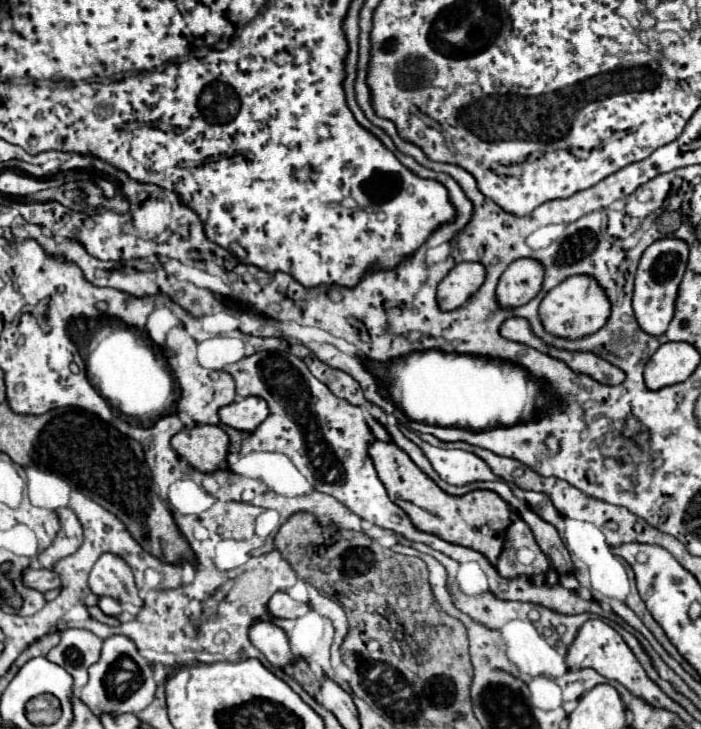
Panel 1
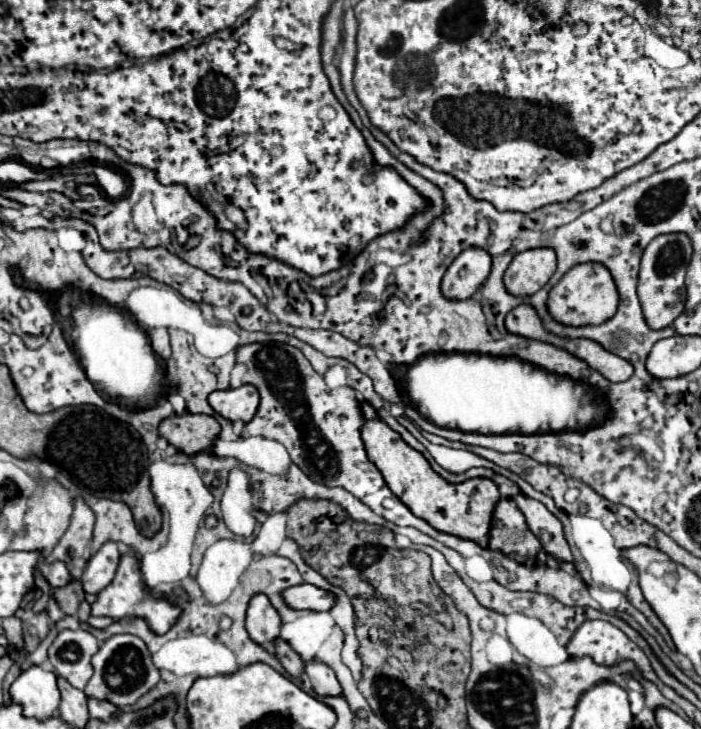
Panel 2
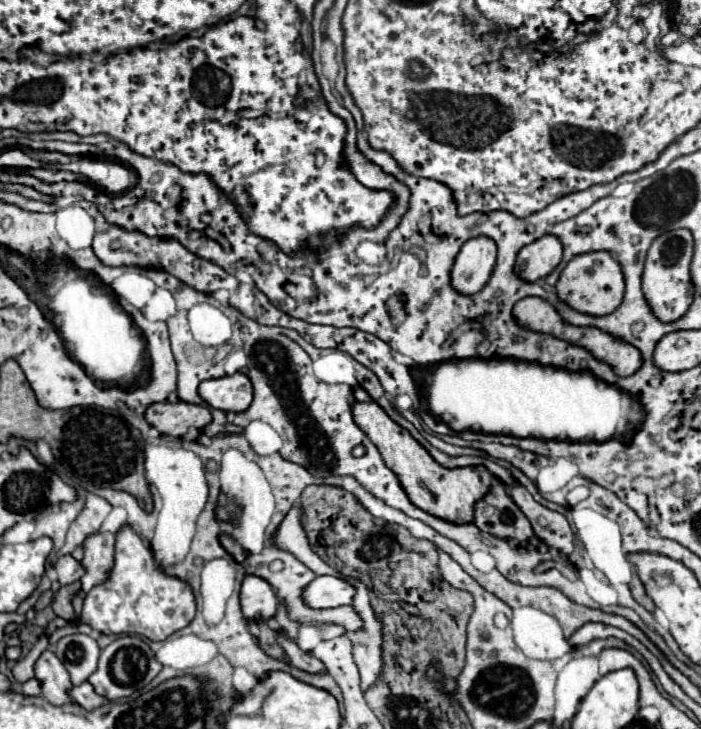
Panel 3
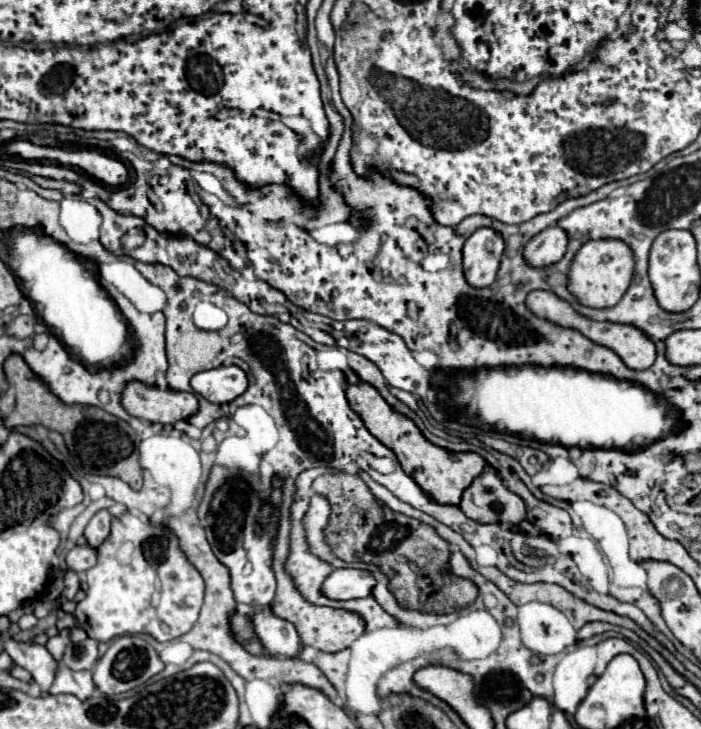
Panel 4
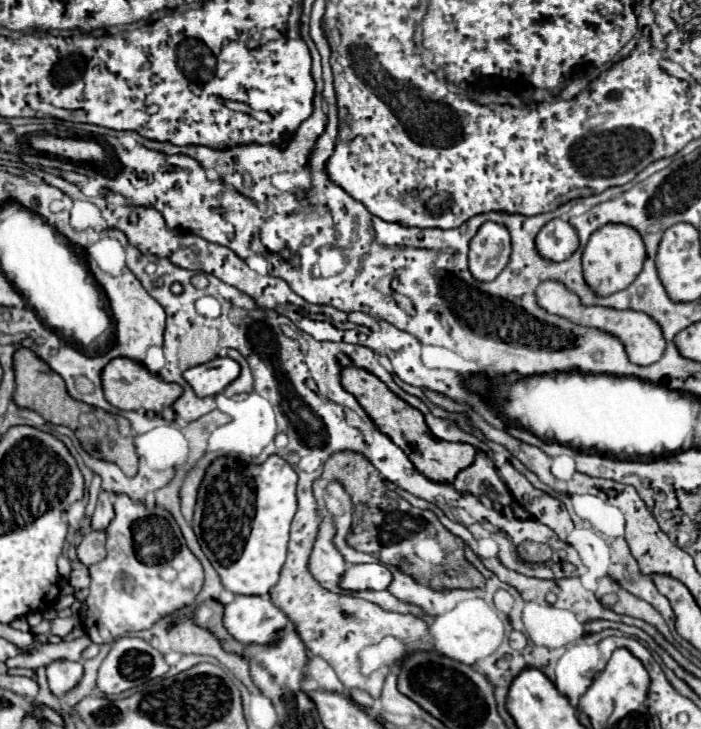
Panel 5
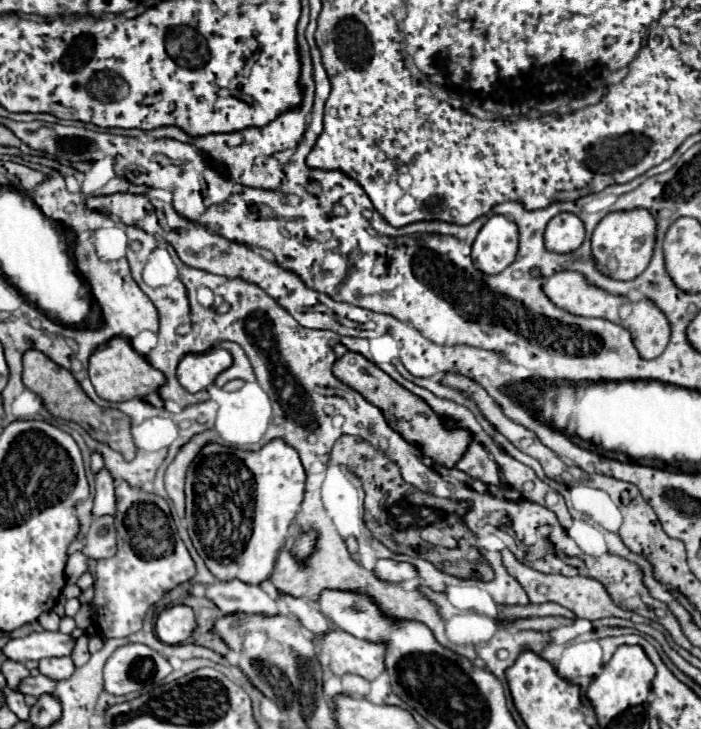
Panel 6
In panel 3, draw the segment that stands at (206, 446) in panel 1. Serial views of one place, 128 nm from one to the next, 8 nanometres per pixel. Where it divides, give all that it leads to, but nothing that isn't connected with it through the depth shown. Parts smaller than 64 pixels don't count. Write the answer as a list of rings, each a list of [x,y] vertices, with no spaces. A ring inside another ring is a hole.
[[[160,402],[160,404],[150,404],[144,412],[144,418],[148,420],[150,426],[158,428],[160,434],[170,434],[172,438],[180,438],[186,434],[190,426],[196,426],[202,430],[206,424],[212,422],[210,410],[200,404],[190,404],[190,402]]]

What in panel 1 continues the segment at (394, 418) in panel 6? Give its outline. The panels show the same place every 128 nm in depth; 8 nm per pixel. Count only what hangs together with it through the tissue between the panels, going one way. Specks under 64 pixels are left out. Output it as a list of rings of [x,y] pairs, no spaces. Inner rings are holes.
[[[372,440],[368,446],[368,454],[376,466],[378,478],[386,486],[386,492],[394,504],[398,504],[412,520],[412,524],[422,530],[440,536],[446,542],[468,546],[472,550],[482,552],[492,564],[496,564],[504,540],[506,528],[512,522],[510,506],[492,490],[474,490],[464,496],[446,494],[432,478],[428,478],[412,460],[410,456],[398,448],[392,440]]]

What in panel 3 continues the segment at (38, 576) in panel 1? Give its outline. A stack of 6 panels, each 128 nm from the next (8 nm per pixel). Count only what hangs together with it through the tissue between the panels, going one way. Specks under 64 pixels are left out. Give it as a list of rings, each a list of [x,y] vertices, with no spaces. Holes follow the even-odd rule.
[[[68,554],[68,556],[60,556],[58,562],[56,562],[58,580],[60,580],[60,584],[64,584],[64,586],[80,580],[84,572],[86,572],[86,568],[84,568],[78,560],[74,560],[74,556],[70,556],[70,554]]]

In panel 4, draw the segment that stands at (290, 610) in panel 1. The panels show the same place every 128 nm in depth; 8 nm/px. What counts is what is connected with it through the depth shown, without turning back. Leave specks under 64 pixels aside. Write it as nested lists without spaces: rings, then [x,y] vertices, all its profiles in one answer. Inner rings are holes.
[[[340,568],[334,570],[322,584],[322,592],[332,600],[352,600],[370,596],[376,586],[374,574],[370,570]]]

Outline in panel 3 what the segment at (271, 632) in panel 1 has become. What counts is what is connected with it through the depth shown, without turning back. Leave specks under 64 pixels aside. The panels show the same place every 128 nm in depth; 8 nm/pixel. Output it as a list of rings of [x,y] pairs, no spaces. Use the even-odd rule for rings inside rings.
[[[246,574],[240,588],[240,608],[246,618],[270,618],[278,610],[278,598],[264,578]]]

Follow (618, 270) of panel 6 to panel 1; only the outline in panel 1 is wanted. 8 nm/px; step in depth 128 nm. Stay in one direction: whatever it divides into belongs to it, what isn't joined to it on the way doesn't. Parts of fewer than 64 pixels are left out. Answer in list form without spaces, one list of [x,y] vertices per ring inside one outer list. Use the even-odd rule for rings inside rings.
[[[576,274],[560,282],[556,288],[552,288],[544,300],[540,302],[540,318],[544,328],[562,338],[582,338],[588,334],[598,332],[610,316],[610,300],[604,292],[604,288],[598,284],[596,278],[586,274]]]

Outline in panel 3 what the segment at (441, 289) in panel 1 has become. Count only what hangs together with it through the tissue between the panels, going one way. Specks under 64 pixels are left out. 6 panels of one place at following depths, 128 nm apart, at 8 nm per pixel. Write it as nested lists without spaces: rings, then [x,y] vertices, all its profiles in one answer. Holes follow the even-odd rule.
[[[478,236],[468,240],[454,262],[452,286],[460,294],[480,292],[496,264],[496,242],[488,236]]]

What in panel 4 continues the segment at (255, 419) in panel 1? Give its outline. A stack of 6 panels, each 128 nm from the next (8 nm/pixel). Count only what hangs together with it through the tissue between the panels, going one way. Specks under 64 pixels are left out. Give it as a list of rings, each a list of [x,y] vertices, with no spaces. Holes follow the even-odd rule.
[[[230,364],[230,366],[220,366],[220,368],[198,372],[196,376],[192,376],[190,386],[202,398],[214,404],[226,404],[246,390],[248,378],[244,370]]]

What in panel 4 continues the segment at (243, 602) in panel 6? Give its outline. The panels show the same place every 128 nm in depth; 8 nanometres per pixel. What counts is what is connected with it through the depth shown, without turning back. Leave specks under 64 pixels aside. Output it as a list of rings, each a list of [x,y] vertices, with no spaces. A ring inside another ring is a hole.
[[[258,608],[250,616],[252,628],[264,650],[272,656],[296,658],[300,650],[300,638],[296,628],[278,616],[272,614],[270,608]]]

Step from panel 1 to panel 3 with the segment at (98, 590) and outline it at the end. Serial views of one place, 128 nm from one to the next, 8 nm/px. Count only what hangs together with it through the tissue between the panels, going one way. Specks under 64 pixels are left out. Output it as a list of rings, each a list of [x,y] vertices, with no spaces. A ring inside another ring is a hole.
[[[96,532],[84,540],[82,564],[86,568],[86,574],[80,578],[84,592],[106,580],[108,568],[112,568],[112,548],[114,548],[112,532]]]

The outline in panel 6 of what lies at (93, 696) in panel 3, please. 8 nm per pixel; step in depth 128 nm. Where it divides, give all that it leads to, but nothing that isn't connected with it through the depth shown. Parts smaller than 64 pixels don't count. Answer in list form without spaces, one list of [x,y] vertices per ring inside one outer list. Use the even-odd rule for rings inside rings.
[[[44,658],[38,662],[40,674],[54,678],[54,680],[64,680],[74,674],[74,662],[72,658]]]

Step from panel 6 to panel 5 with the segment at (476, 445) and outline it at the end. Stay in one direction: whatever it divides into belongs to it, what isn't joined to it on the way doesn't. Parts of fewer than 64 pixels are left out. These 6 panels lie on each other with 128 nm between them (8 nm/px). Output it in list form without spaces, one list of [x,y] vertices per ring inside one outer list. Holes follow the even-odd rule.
[[[478,452],[474,462],[468,468],[458,472],[454,486],[460,492],[470,492],[474,496],[480,496],[480,494],[492,496],[492,500],[500,502],[502,506],[512,504],[506,484],[500,480],[496,466],[492,464],[492,460],[484,452]]]

